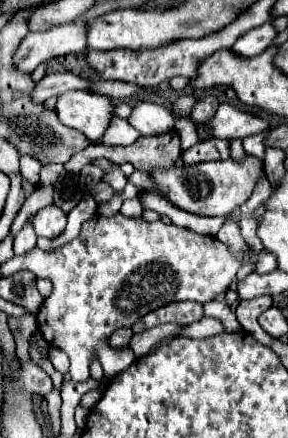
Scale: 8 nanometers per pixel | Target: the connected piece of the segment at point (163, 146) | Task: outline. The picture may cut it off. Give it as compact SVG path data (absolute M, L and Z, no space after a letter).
M175 131L165 133L165 135L155 135L155 137L139 137L133 145L127 147L105 147L105 145L89 145L81 153L73 155L67 163L65 169L79 173L91 159L105 157L115 163L133 163L135 169L147 171L151 167L171 167L171 163L177 161L181 153L181 141Z

